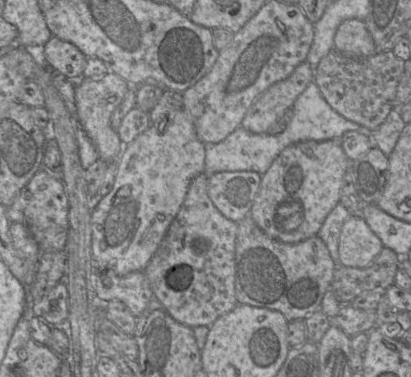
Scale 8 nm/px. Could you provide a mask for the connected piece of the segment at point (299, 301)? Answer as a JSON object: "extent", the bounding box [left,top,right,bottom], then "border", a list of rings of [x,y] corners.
{"extent":[235,214,335,322],"border":[[[250,214],[237,222],[235,296],[238,304],[279,311],[288,322],[305,320],[320,309],[335,268],[326,244],[318,235],[298,243],[284,243],[263,232]]]}

